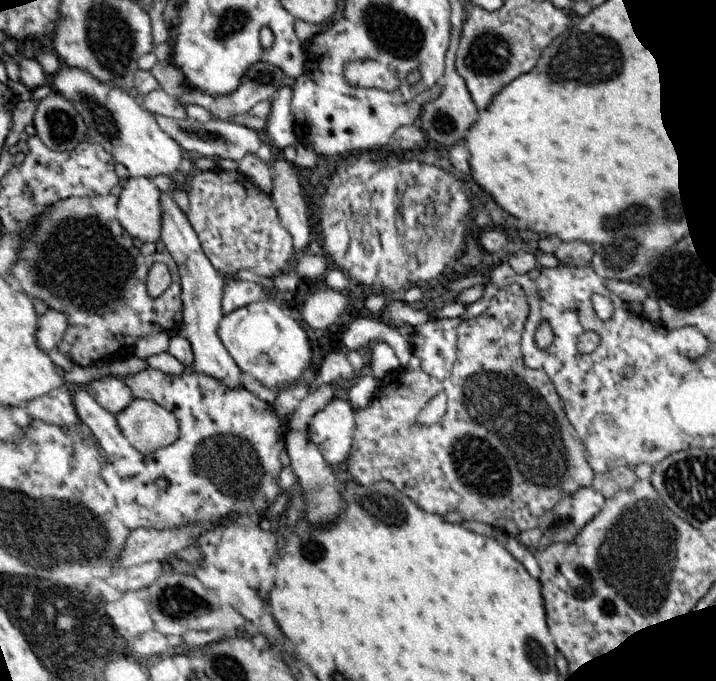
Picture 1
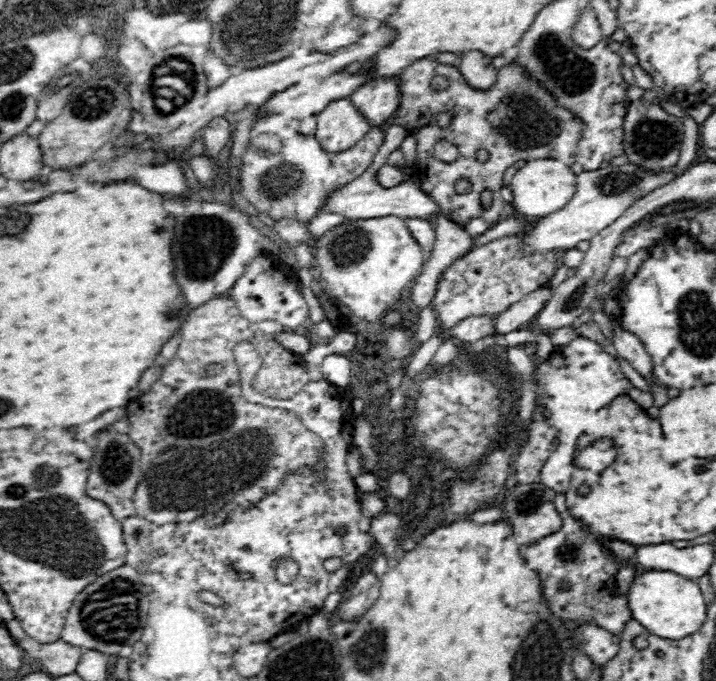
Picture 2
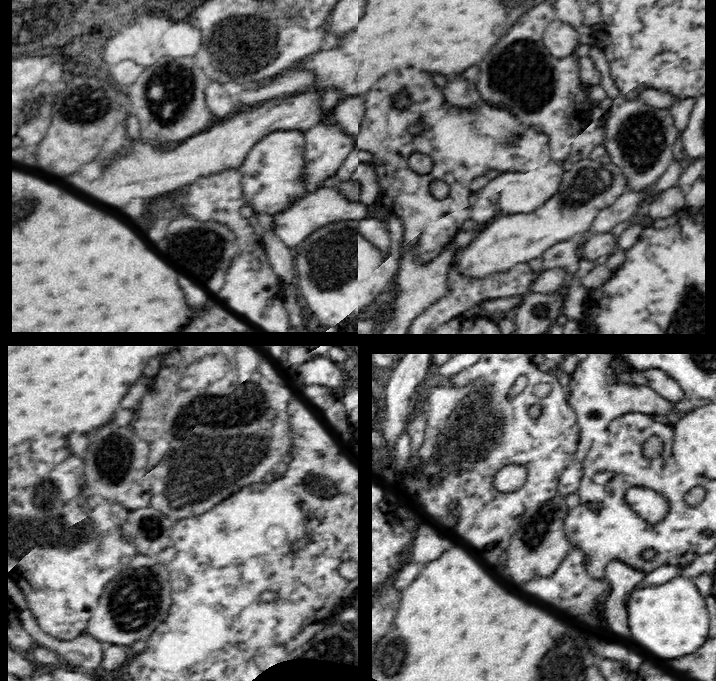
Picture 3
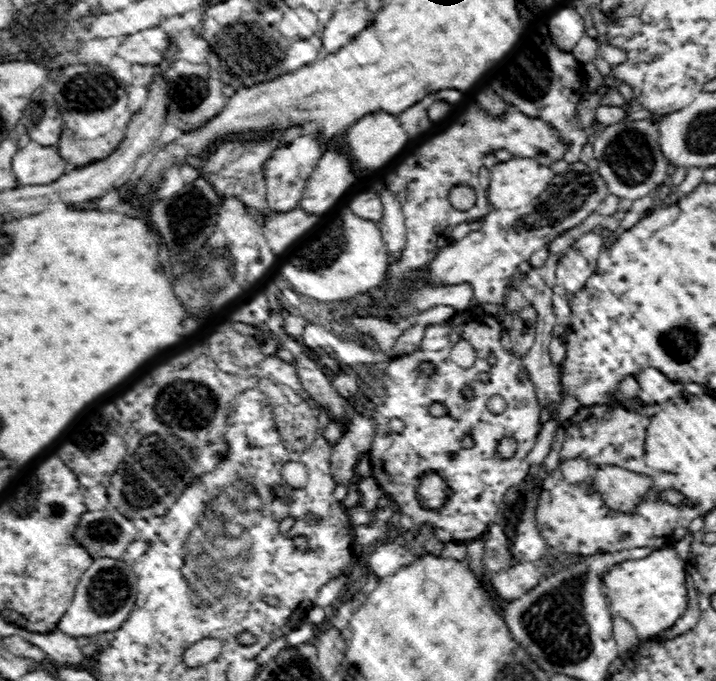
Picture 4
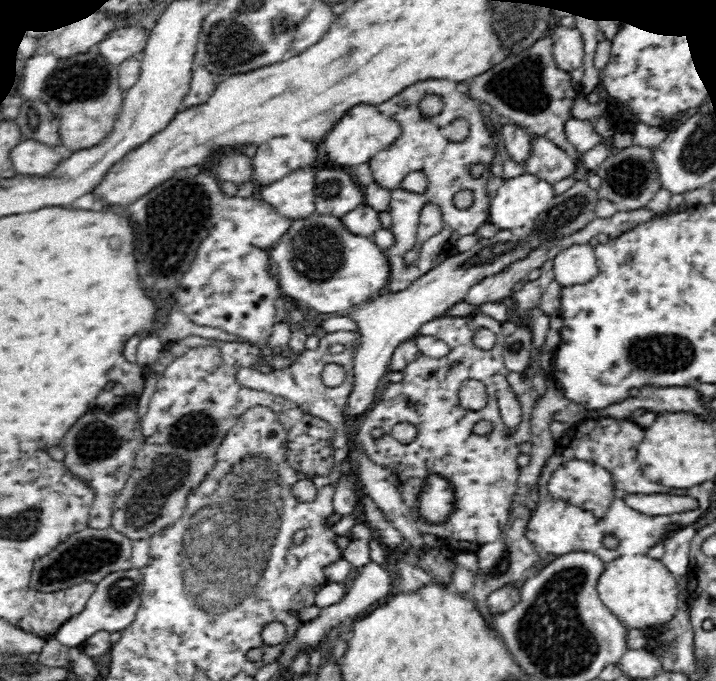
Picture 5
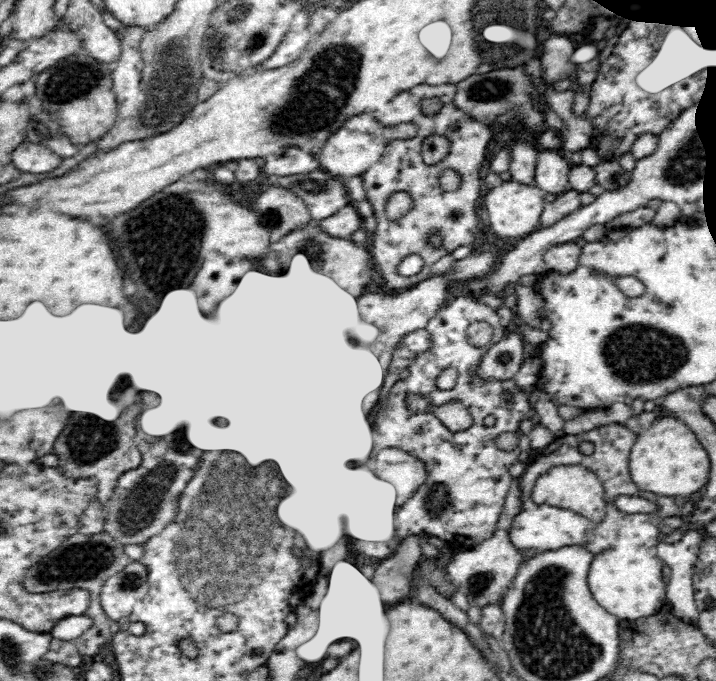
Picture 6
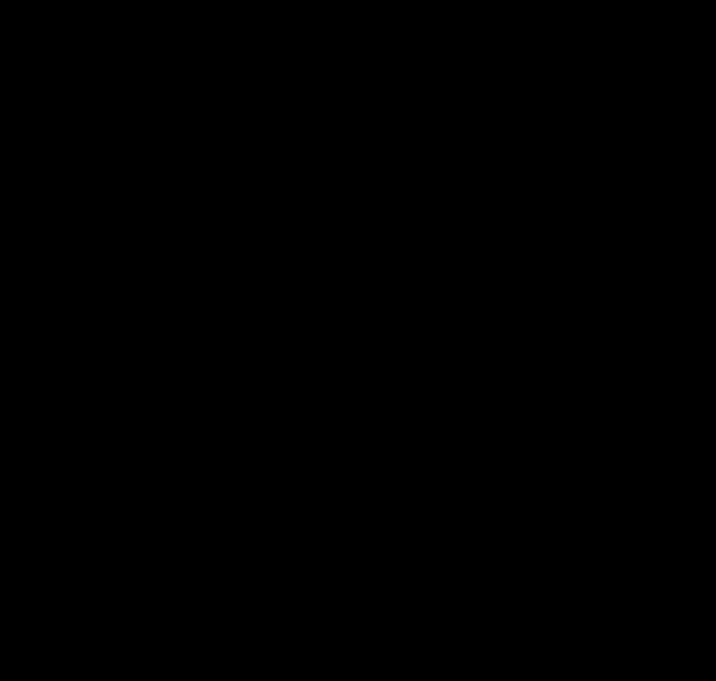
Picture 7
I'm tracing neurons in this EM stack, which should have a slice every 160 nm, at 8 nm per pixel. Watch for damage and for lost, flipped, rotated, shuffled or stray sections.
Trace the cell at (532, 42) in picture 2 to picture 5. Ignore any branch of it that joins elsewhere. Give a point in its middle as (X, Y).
(528, 87)

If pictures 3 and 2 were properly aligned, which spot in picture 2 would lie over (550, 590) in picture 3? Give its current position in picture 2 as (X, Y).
(539, 568)

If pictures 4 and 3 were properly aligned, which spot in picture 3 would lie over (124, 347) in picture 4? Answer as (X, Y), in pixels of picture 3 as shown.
(120, 315)

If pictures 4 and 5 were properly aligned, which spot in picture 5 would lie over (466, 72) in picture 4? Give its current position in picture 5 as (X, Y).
(450, 54)

